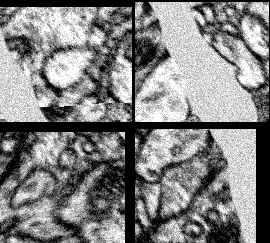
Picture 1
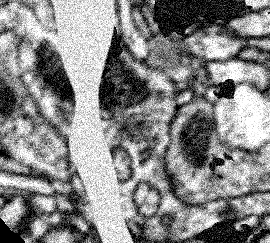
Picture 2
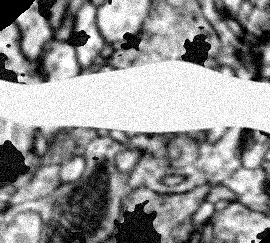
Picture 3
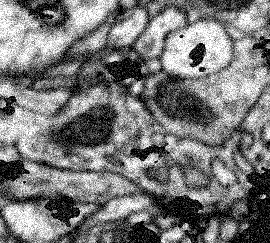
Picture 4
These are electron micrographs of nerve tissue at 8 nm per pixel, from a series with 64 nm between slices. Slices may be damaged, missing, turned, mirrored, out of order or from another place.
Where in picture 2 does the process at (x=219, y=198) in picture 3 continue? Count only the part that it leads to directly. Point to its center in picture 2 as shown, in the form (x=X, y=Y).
(x=63, y=204)

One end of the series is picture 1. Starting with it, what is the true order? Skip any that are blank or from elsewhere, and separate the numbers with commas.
1, 4, 2, 3

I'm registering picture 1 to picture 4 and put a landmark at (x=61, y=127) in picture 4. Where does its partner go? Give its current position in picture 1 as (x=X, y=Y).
(x=27, y=63)

